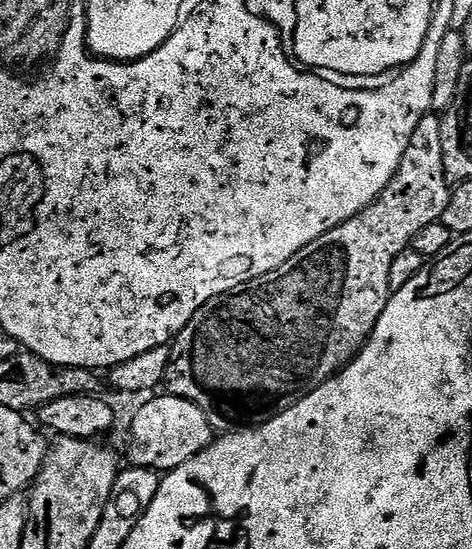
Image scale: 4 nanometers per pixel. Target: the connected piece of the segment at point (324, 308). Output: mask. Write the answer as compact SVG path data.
M436 115L420 120L398 171L380 196L361 213L302 247L302 251L286 259L270 275L262 275L234 291L218 295L198 310L170 345L172 358L166 389L171 396L197 405L207 415L213 430L259 427L306 399L306 395L356 360L356 354L372 336L382 311L386 311L394 259L411 246L414 235L422 227L441 220L446 211L452 189L442 163L440 122L441 118Z

